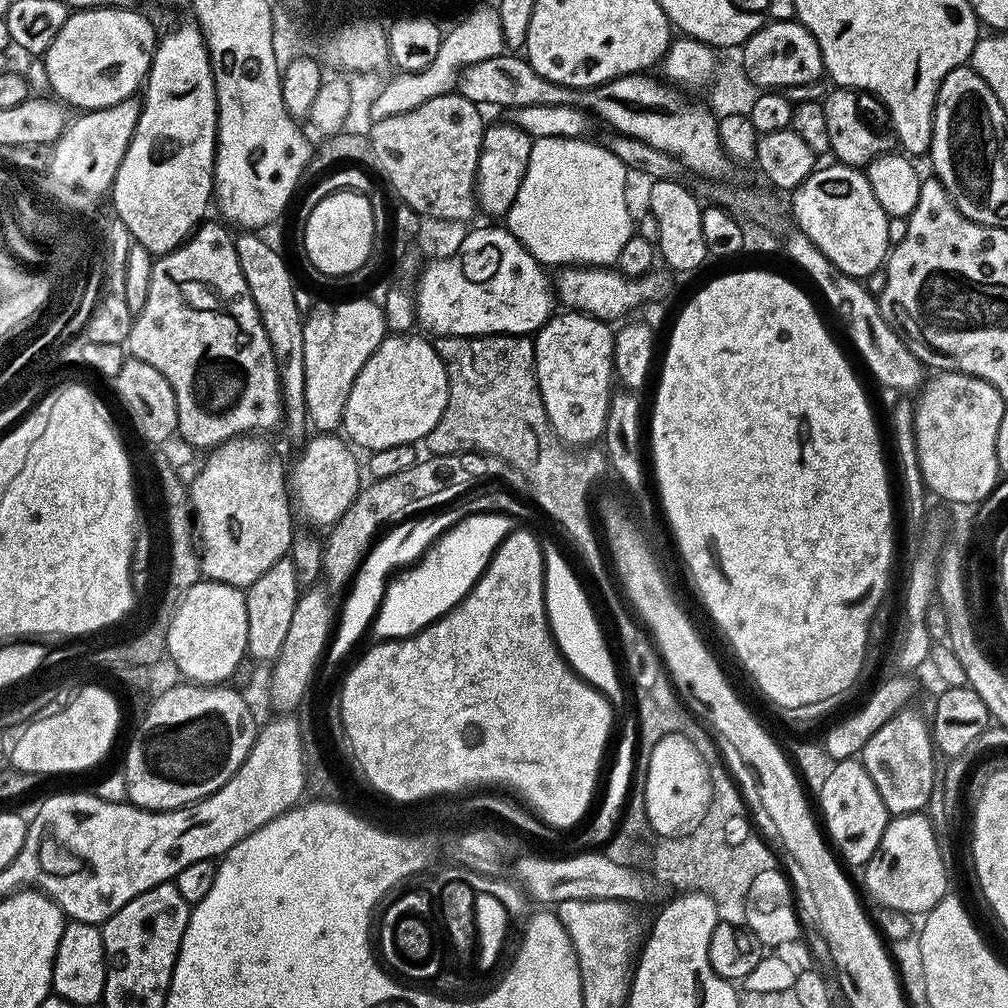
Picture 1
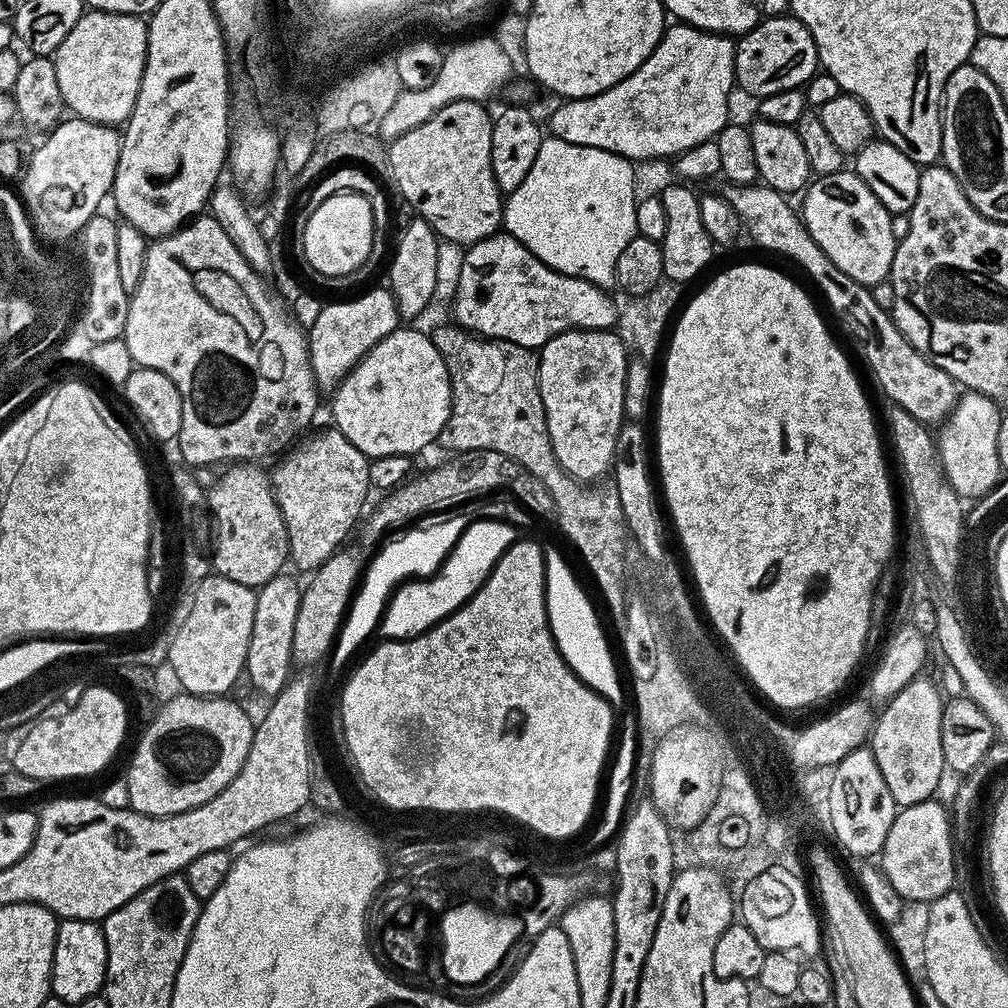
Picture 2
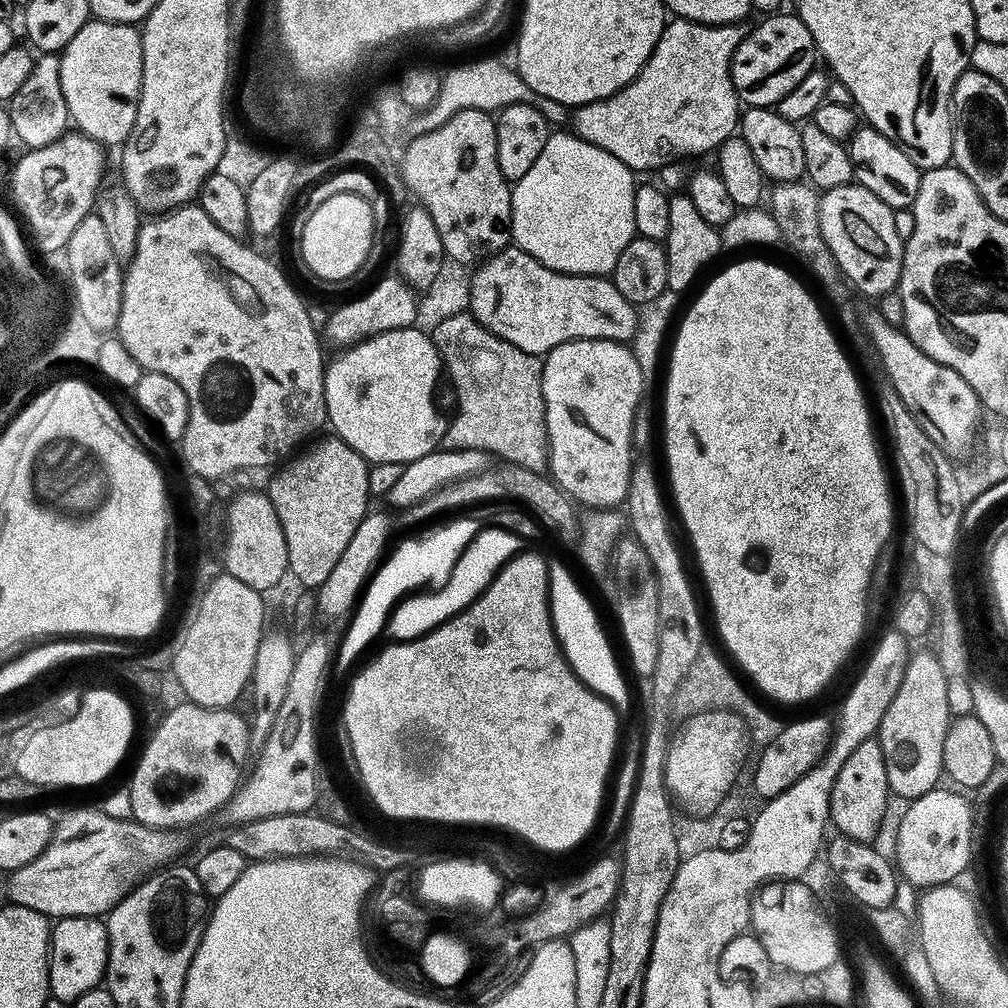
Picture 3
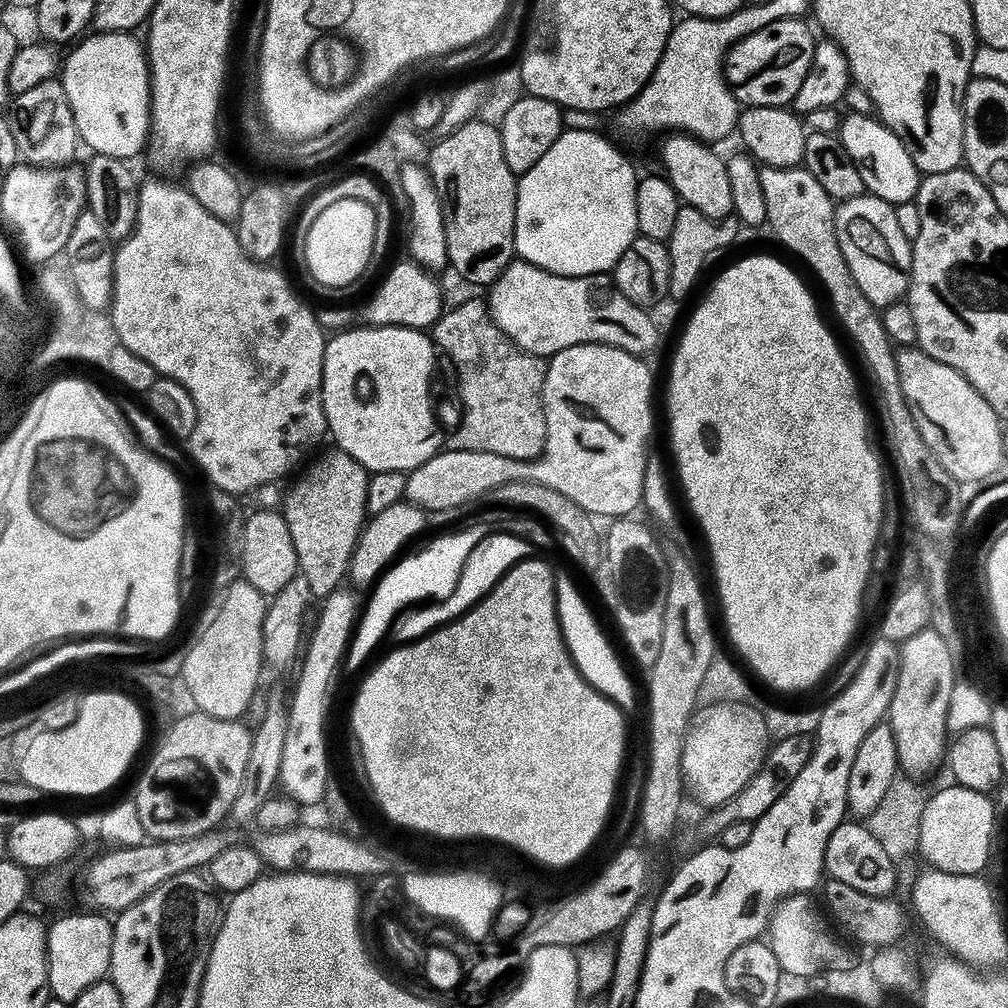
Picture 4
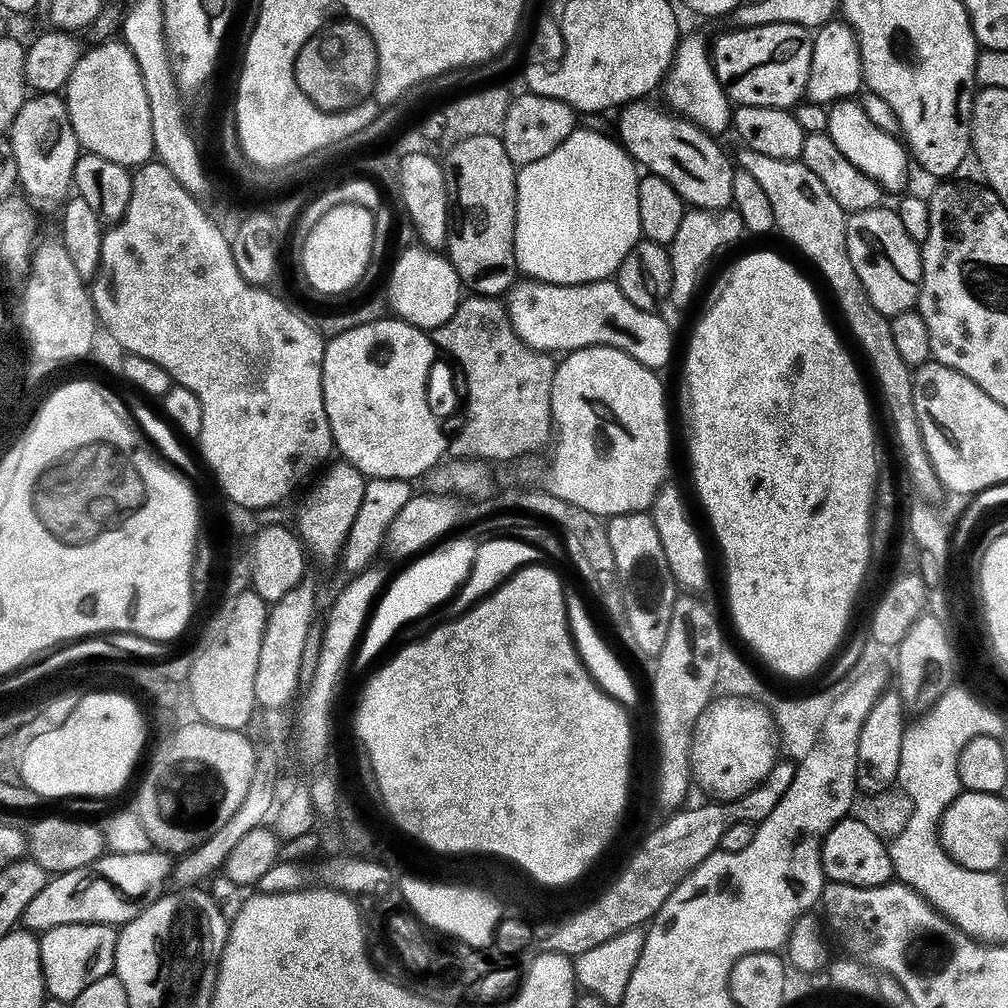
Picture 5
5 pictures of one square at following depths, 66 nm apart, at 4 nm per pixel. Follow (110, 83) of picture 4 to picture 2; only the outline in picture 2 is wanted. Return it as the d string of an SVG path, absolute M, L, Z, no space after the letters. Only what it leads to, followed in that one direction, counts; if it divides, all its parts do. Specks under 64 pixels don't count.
M85 11L54 53L54 72L67 111L99 122L115 112L127 113L136 104L147 57L148 26L141 17Z

